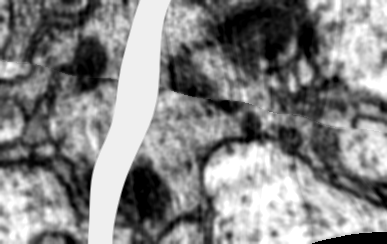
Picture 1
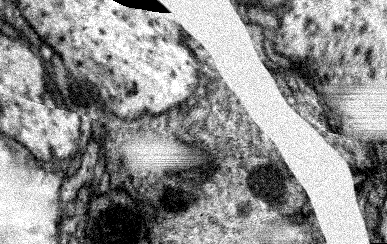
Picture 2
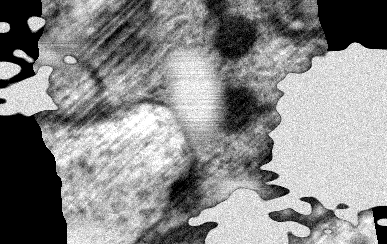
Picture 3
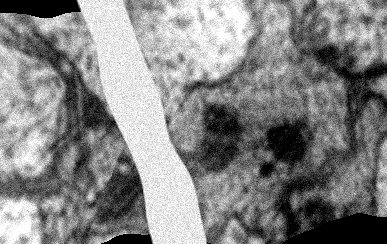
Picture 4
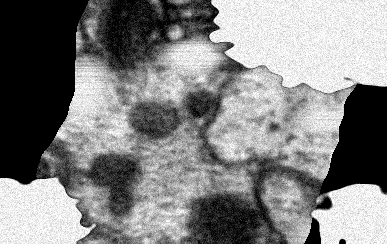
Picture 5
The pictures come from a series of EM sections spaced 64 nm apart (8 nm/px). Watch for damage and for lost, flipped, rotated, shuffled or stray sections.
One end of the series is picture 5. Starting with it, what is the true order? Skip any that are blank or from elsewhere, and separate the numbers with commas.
5, 1, 3, 2, 4

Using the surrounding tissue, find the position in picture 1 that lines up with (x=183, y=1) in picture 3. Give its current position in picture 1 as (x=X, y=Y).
(x=71, y=119)

